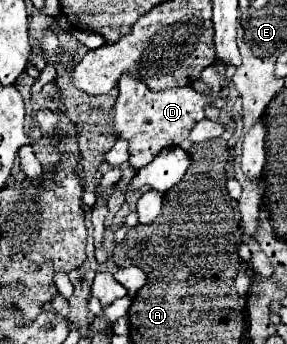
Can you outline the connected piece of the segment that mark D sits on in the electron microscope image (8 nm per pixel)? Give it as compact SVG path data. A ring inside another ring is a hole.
M215 65L205 67L199 75L199 81L207 85L207 91L199 93L191 85L165 89L165 91L149 91L141 81L123 77L119 81L119 97L111 107L113 123L111 135L115 139L125 139L129 143L129 165L139 171L149 165L165 147L177 147L189 139L191 129L205 119L205 107L213 105L221 97L221 79Z

